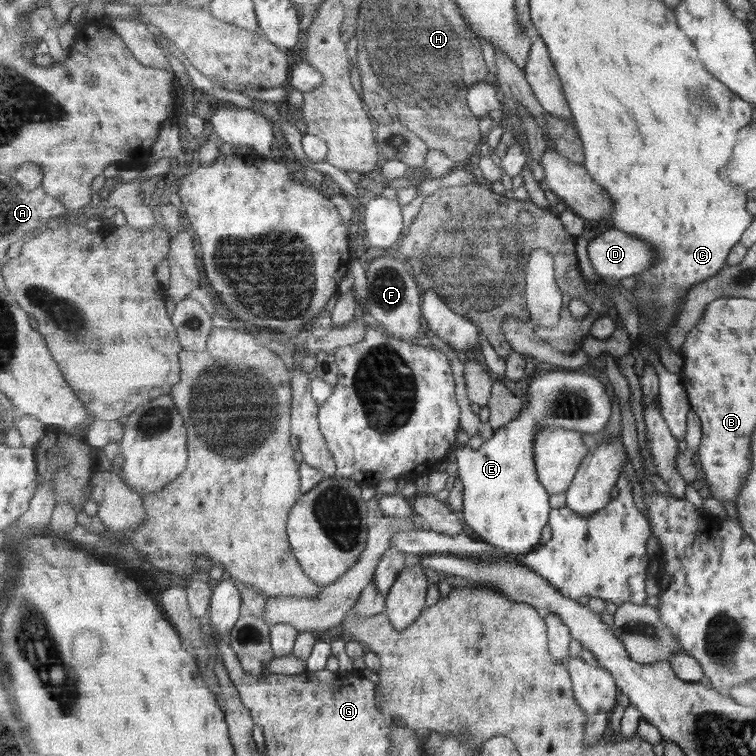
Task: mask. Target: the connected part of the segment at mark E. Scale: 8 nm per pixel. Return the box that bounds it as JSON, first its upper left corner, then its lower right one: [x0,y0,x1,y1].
[455,367,613,555]

